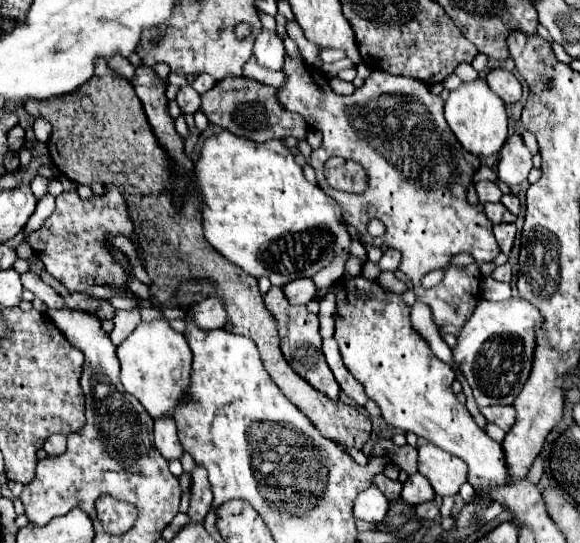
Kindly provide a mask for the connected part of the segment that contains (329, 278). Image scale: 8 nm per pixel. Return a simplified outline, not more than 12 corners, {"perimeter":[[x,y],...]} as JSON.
{"perimeter":[[351,254],[335,257],[312,278],[319,291],[342,277]]}

